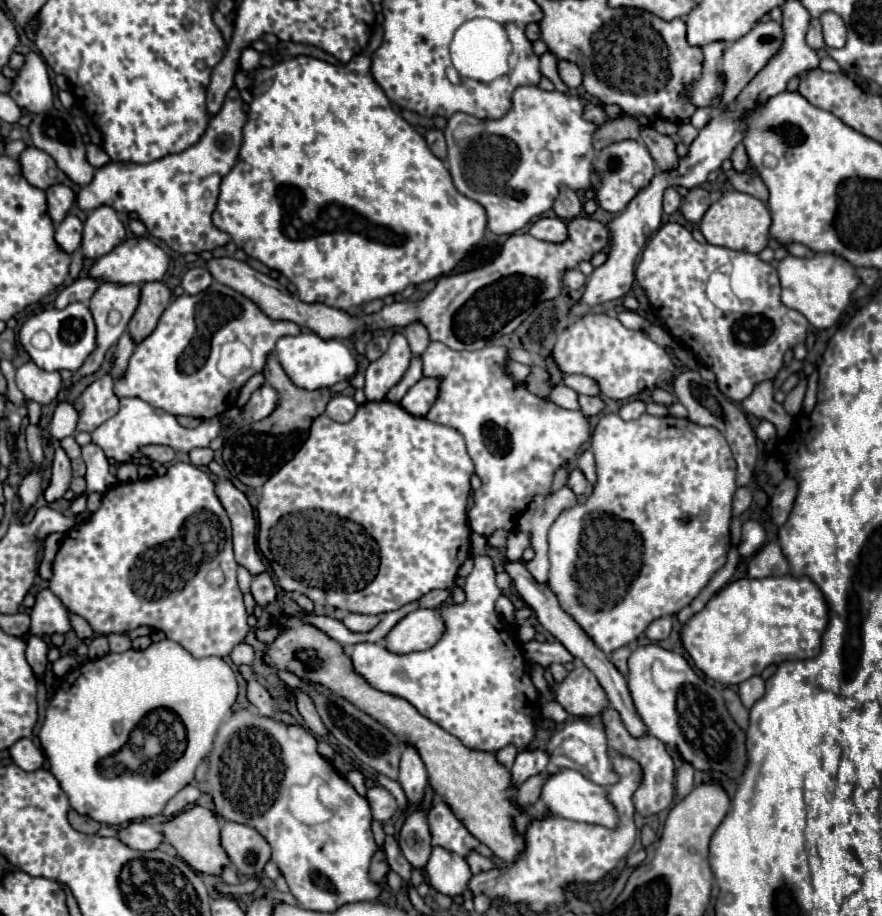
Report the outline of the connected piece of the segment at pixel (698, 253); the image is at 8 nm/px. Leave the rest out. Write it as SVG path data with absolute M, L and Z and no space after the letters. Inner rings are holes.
M664 224L652 236L636 268L636 280L646 290L666 330L678 338L682 346L692 350L704 366L714 370L718 388L732 402L744 400L756 384L774 378L782 368L784 354L808 338L810 322L780 302L780 282L772 264L760 260L756 254L696 242L680 224ZM716 270L724 270L724 276L712 276Z

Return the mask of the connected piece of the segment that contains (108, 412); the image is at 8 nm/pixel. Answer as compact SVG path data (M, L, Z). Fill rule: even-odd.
M104 374L100 380L94 380L76 400L80 410L80 420L76 430L94 432L102 422L112 418L118 412L118 398L112 392L112 376Z

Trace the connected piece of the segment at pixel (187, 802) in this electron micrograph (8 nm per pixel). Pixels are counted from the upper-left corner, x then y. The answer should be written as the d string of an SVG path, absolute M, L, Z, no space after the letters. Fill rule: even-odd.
M186 786L186 788L182 788L168 804L166 804L166 808L164 808L164 816L166 818L172 818L172 816L176 816L178 812L182 812L182 810L186 810L188 806L194 806L196 804L196 800L200 798L200 792L198 792L198 788L194 788L194 786Z

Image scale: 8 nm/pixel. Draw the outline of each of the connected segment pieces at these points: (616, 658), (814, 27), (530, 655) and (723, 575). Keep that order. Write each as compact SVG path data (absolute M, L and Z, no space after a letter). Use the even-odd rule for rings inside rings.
M622 646L622 648L618 648L618 650L614 650L608 658L610 658L610 662L616 666L616 670L622 674L622 676L626 676L628 674L628 656L632 654L632 648L630 646Z
M818 18L810 20L810 28L806 32L806 42L816 50L818 46L824 46L824 38L822 38L822 24Z
M530 640L524 644L524 654L526 654L526 660L530 664L540 664L540 666L550 666L552 662L570 662L574 660L570 656L570 652L560 644L560 642L536 642L536 640Z
M732 546L728 552L725 566L719 570L701 593L688 606L684 607L678 614L677 618L683 625L693 614L701 611L707 602L726 584L730 582L735 573L740 555L736 546Z

